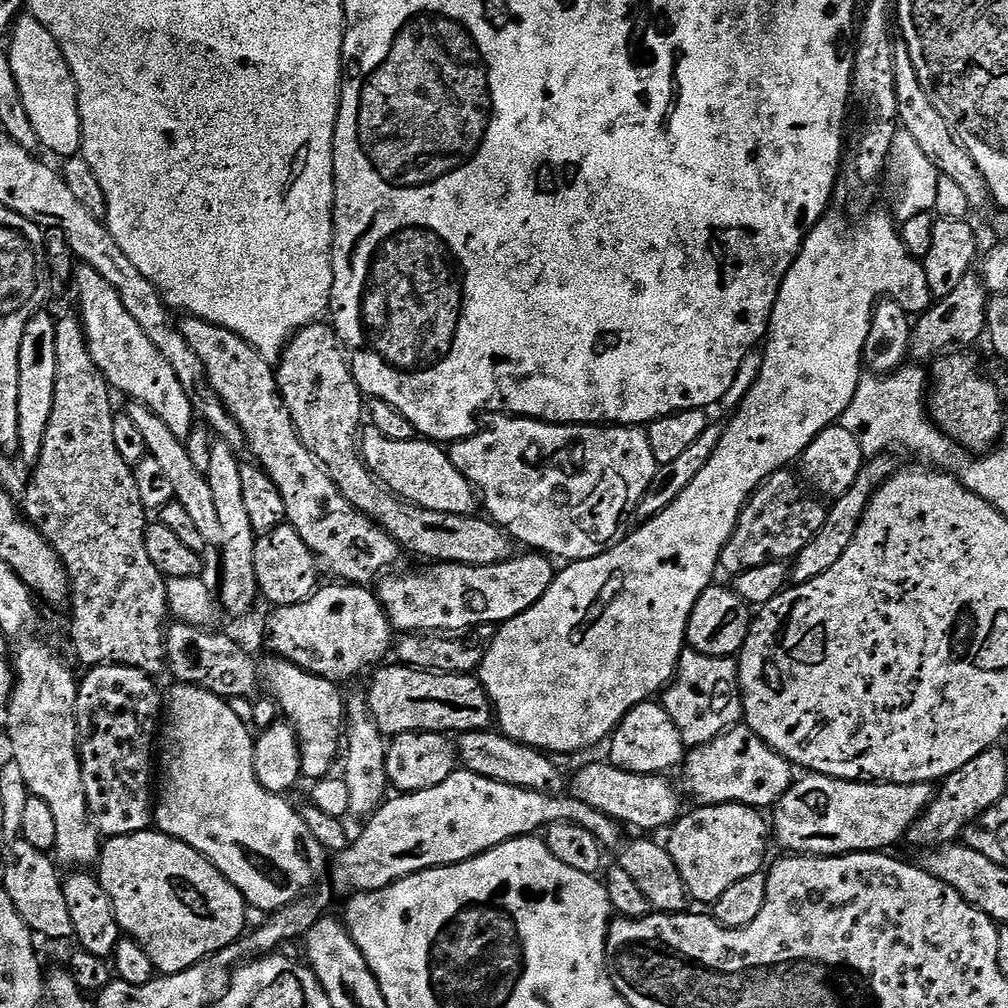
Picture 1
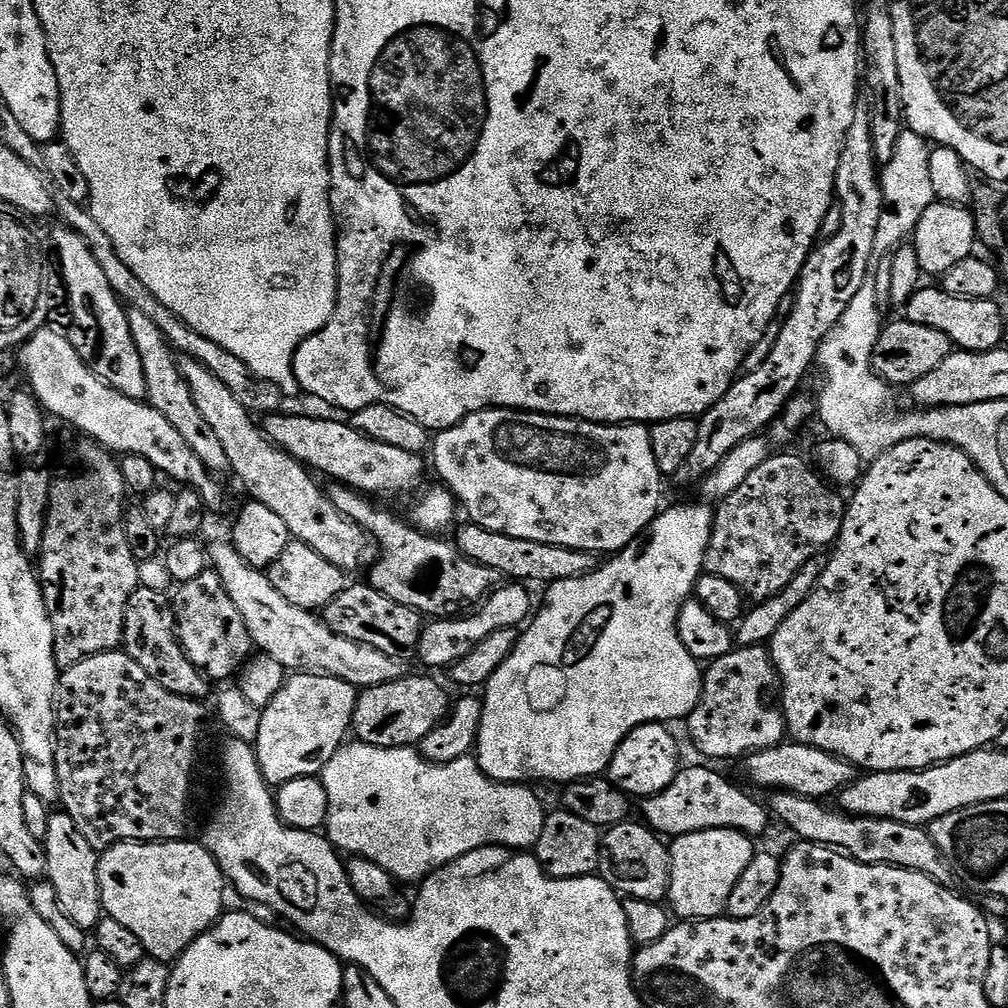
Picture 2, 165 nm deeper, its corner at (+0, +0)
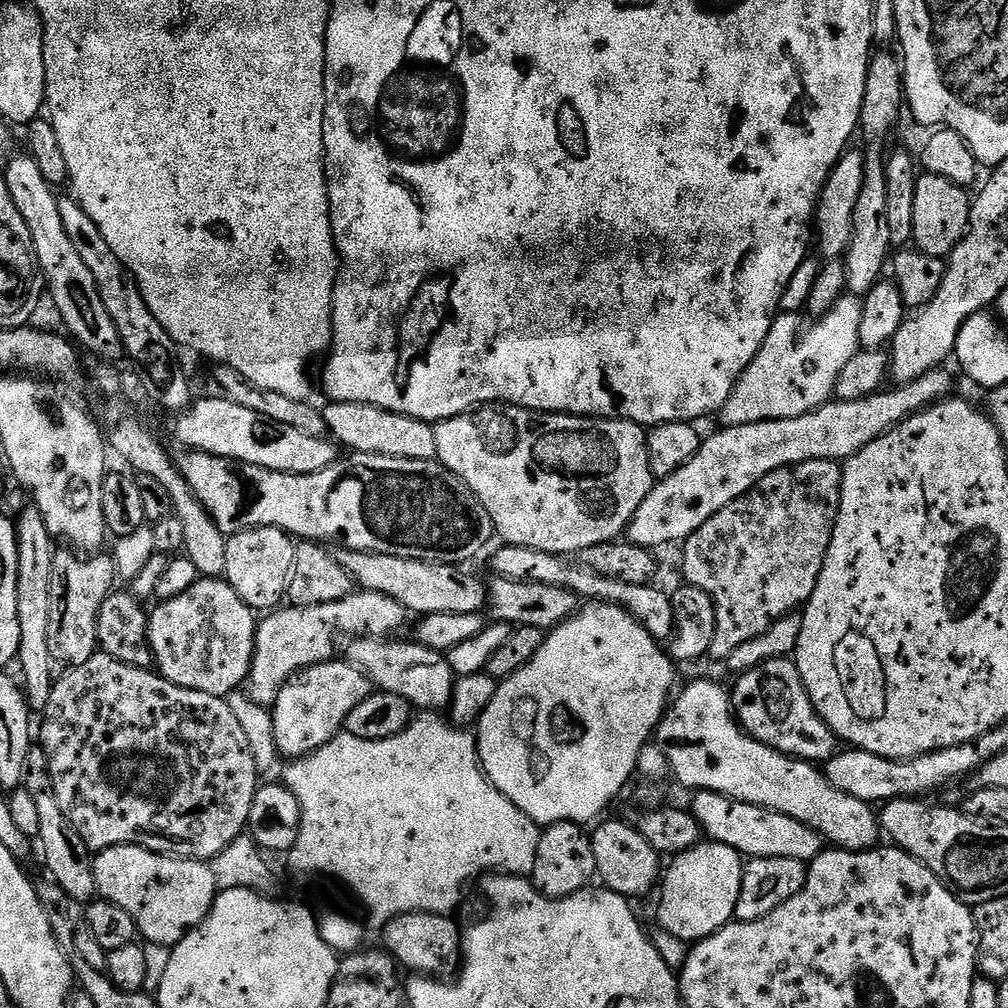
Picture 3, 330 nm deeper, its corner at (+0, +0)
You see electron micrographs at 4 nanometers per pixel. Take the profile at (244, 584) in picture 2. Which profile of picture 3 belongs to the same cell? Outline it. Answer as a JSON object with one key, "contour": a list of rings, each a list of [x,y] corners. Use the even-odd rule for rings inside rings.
{"contour":[[[357,636],[347,641],[346,659],[359,672],[366,674],[373,689],[398,694],[398,698],[406,698],[406,702],[412,705],[413,709],[423,710],[428,714],[447,709],[452,702],[452,691],[457,677],[450,670],[447,655],[415,642],[407,644],[400,639]]]}

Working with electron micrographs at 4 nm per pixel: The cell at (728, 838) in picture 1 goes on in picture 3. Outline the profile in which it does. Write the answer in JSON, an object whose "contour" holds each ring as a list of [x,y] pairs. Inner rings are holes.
{"contour":[[[701,842],[671,857],[658,884],[660,905],[656,908],[659,927],[670,930],[674,938],[689,942],[705,940],[719,928],[733,923],[746,860],[730,846]]]}

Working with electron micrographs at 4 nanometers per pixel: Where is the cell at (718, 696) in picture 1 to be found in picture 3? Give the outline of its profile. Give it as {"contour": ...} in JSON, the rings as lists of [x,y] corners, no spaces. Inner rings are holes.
{"contour":[[[795,659],[762,662],[762,666],[754,666],[754,670],[739,673],[735,680],[736,685],[730,688],[732,710],[748,735],[797,760],[827,762],[836,755],[837,738],[830,726],[822,722],[818,710],[814,710],[814,702],[810,702],[810,694],[806,694]]]}

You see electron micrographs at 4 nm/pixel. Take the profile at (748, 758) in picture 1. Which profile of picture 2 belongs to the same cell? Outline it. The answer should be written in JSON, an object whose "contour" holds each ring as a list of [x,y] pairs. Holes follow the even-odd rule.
{"contour":[[[785,742],[761,752],[749,752],[743,757],[744,772],[760,788],[793,792],[811,800],[823,801],[824,796],[835,797],[842,789],[850,787],[858,779],[858,769],[849,760],[832,756],[826,750],[818,750],[809,744]]]}

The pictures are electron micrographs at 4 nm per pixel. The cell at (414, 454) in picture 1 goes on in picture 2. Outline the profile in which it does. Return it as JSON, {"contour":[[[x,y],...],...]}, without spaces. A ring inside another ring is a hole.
{"contour":[[[272,414],[265,419],[268,421],[263,421],[265,436],[294,459],[301,460],[313,473],[329,476],[329,481],[347,484],[365,494],[419,489],[425,483],[426,460],[421,453],[398,450],[398,446],[386,446],[386,442],[371,440],[345,421],[343,424],[340,420],[319,420],[316,416],[284,415]]]}

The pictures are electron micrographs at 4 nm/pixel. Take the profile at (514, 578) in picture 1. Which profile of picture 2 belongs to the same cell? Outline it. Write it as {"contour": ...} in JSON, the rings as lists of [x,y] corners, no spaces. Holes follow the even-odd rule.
{"contour":[[[504,582],[480,605],[475,614],[465,614],[455,618],[436,618],[425,623],[415,655],[420,656],[421,662],[428,668],[451,669],[452,665],[466,658],[466,654],[470,654],[470,650],[474,650],[478,642],[486,642],[486,638],[490,638],[494,630],[520,628],[529,619],[533,608],[532,596],[527,590],[529,591],[523,583]]]}

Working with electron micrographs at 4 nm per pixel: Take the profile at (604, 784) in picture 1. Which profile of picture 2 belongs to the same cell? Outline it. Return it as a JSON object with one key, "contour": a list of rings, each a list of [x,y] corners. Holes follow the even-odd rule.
{"contour":[[[704,766],[708,768],[687,768],[681,767],[676,777],[661,793],[647,797],[643,801],[644,816],[643,823],[647,824],[653,832],[664,838],[675,838],[682,834],[690,834],[698,830],[714,830],[715,828],[729,828],[745,832],[747,836],[753,838],[759,837],[759,832],[764,832],[768,828],[770,821],[770,812],[767,807],[764,808],[748,792],[743,792],[736,784],[731,784],[720,772],[715,772],[715,767]]]}

